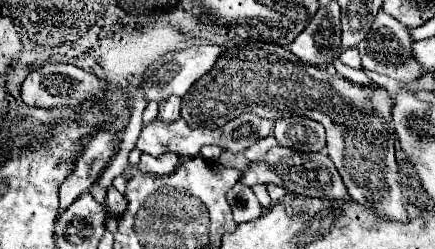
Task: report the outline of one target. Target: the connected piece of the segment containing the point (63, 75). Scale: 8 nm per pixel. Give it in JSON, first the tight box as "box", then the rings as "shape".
{"box":[20,64,104,108],"shape":[[[44,64],[42,68],[26,76],[26,80],[20,86],[20,98],[28,106],[38,106],[38,108],[54,108],[54,106],[70,108],[70,106],[78,106],[90,100],[90,96],[100,96],[102,90],[104,90],[104,82],[96,78],[94,74],[88,74],[70,64],[56,64],[56,66]]]}

